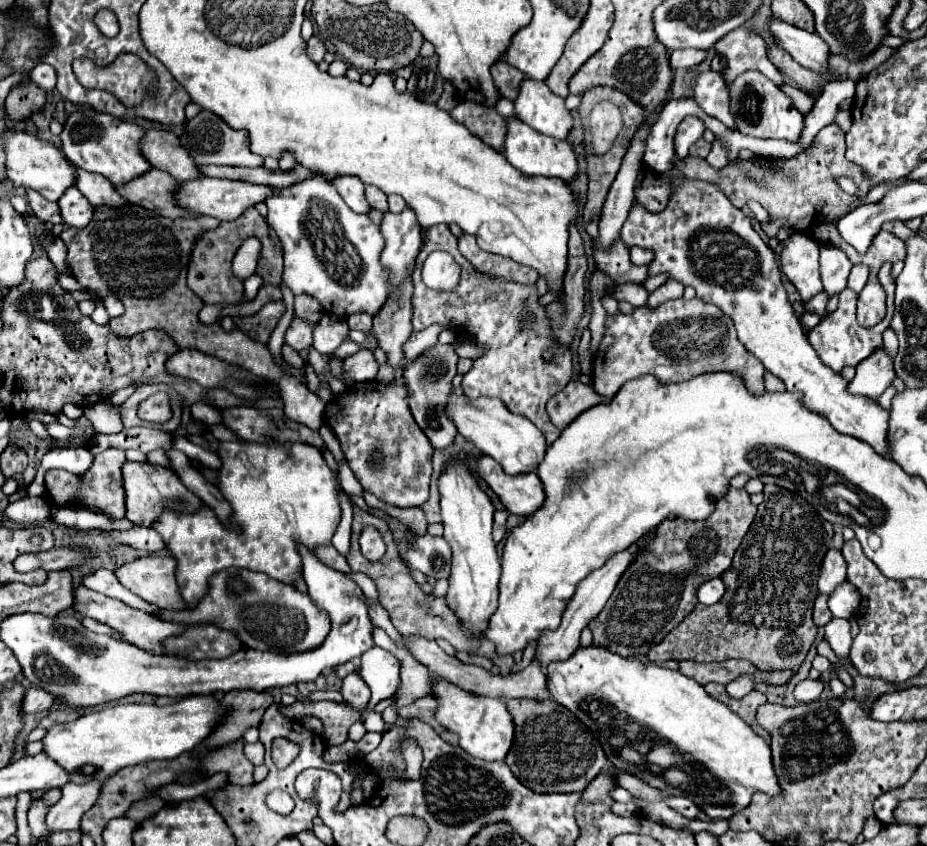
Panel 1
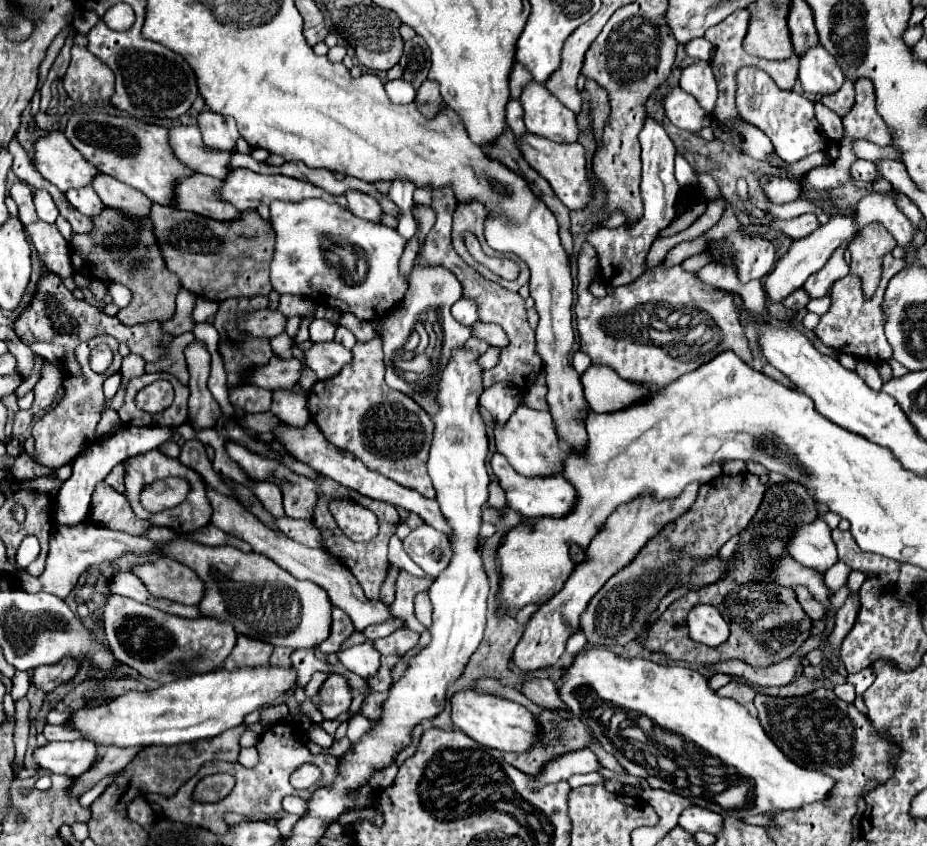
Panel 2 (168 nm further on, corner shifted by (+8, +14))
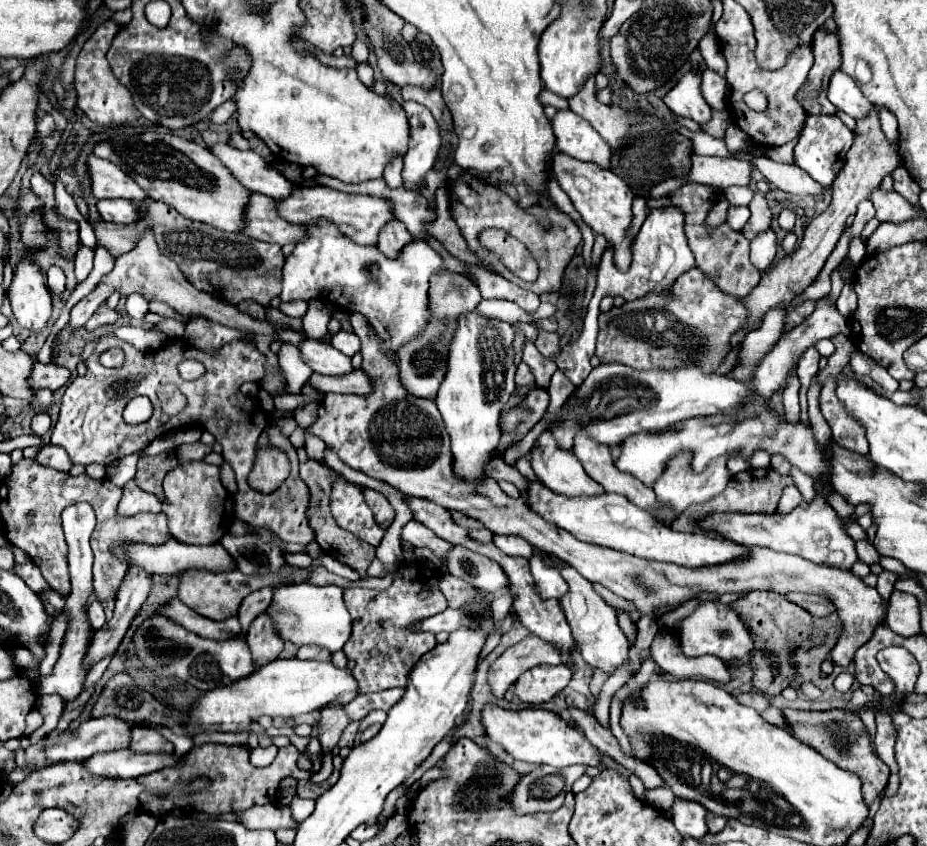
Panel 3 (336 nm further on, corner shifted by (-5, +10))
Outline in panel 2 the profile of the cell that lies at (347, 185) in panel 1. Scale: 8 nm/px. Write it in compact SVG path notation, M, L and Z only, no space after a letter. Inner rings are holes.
M351 189L349 193L343 193L343 195L345 195L345 199L349 201L349 209L351 209L357 217L369 219L369 221L379 221L379 219L381 219L383 211L381 211L379 203L377 203L373 197L369 197L367 193L357 193L355 189Z

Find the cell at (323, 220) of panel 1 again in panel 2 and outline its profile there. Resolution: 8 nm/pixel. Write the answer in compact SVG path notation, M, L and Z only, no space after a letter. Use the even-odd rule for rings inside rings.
M321 199L299 203L273 201L269 211L277 233L271 261L271 283L275 291L309 297L317 305L353 313L363 321L381 319L405 295L407 281L399 275L399 257L407 239L395 229L383 223L373 225L373 221L361 221L349 209Z

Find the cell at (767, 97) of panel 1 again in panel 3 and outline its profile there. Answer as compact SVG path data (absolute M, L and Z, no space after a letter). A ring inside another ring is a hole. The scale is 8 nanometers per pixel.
M808 115L804 121L804 127L800 131L800 141L794 149L796 165L804 169L814 181L818 181L824 187L830 187L838 173L842 171L842 165L846 165L846 153L854 141L854 133L838 119L838 117L826 117L826 115Z

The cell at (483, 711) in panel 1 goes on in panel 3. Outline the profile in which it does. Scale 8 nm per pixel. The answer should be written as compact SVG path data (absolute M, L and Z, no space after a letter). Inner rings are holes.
M486 707L482 715L482 725L488 733L488 737L496 743L500 743L514 759L526 761L526 763L536 763L536 765L552 765L556 769L564 769L570 765L584 765L584 767L602 767L602 755L590 741L586 741L586 735L580 733L574 725L570 725L566 719L562 719L554 711L544 711L544 709L524 709L524 711L506 711L500 707Z

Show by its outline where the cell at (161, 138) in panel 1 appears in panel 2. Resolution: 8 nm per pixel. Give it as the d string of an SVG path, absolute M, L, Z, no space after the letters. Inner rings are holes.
M173 125L167 129L167 133L169 133L169 147L173 149L173 155L181 163L189 165L189 169L217 179L223 179L229 173L227 161L231 153L205 147L197 127Z

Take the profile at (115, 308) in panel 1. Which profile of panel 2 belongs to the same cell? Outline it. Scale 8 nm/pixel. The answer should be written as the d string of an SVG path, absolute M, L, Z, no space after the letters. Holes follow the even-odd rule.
M109 283L109 285L107 285L107 291L111 293L111 299L113 299L113 303L115 303L117 307L129 305L129 301L131 301L131 291L129 291L127 287L117 285L117 283Z

